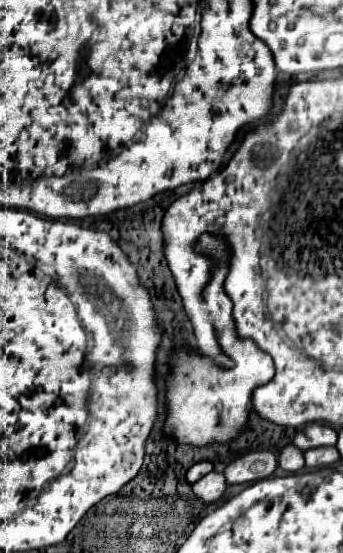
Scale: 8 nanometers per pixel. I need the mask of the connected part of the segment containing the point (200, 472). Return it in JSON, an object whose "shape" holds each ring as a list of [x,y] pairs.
{"shape":[[[200,461],[200,463],[196,463],[196,465],[192,465],[192,467],[188,469],[186,479],[188,479],[188,483],[192,485],[192,483],[196,483],[200,477],[208,475],[210,471],[212,471],[212,463],[210,463],[210,461]]]}

